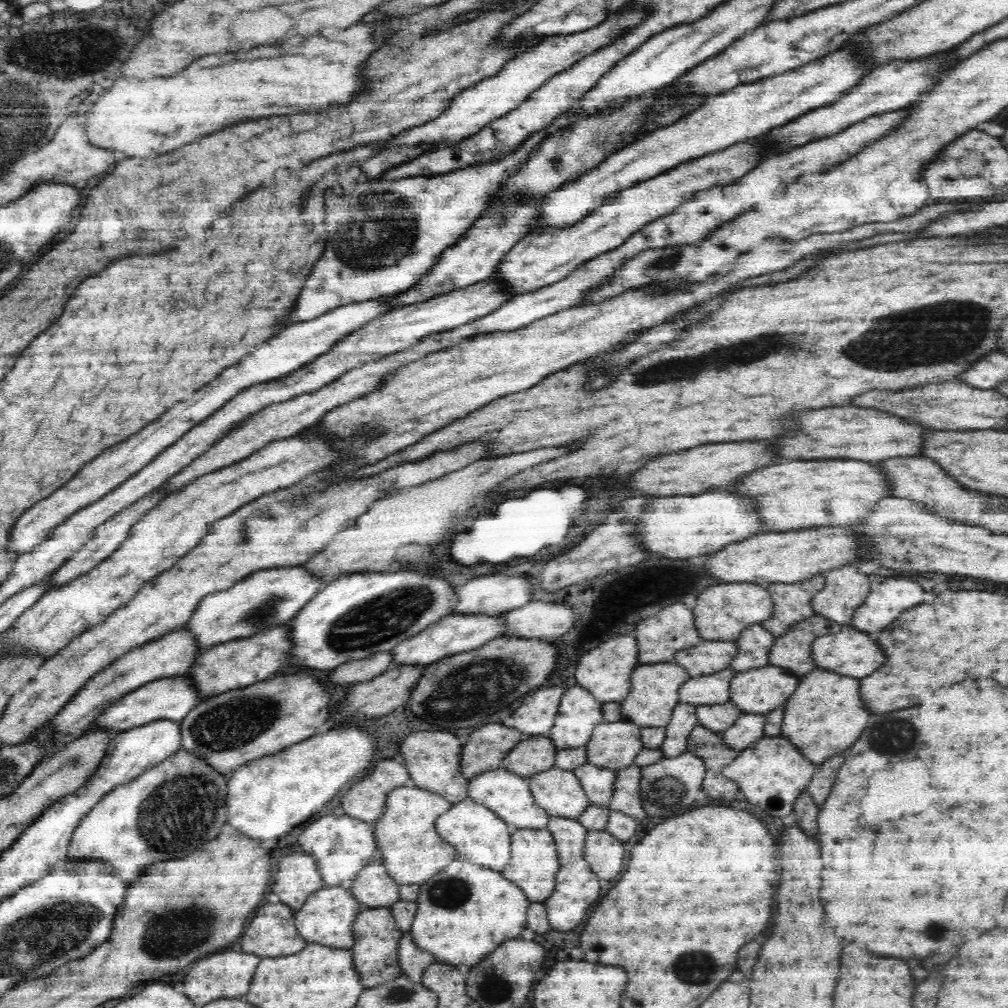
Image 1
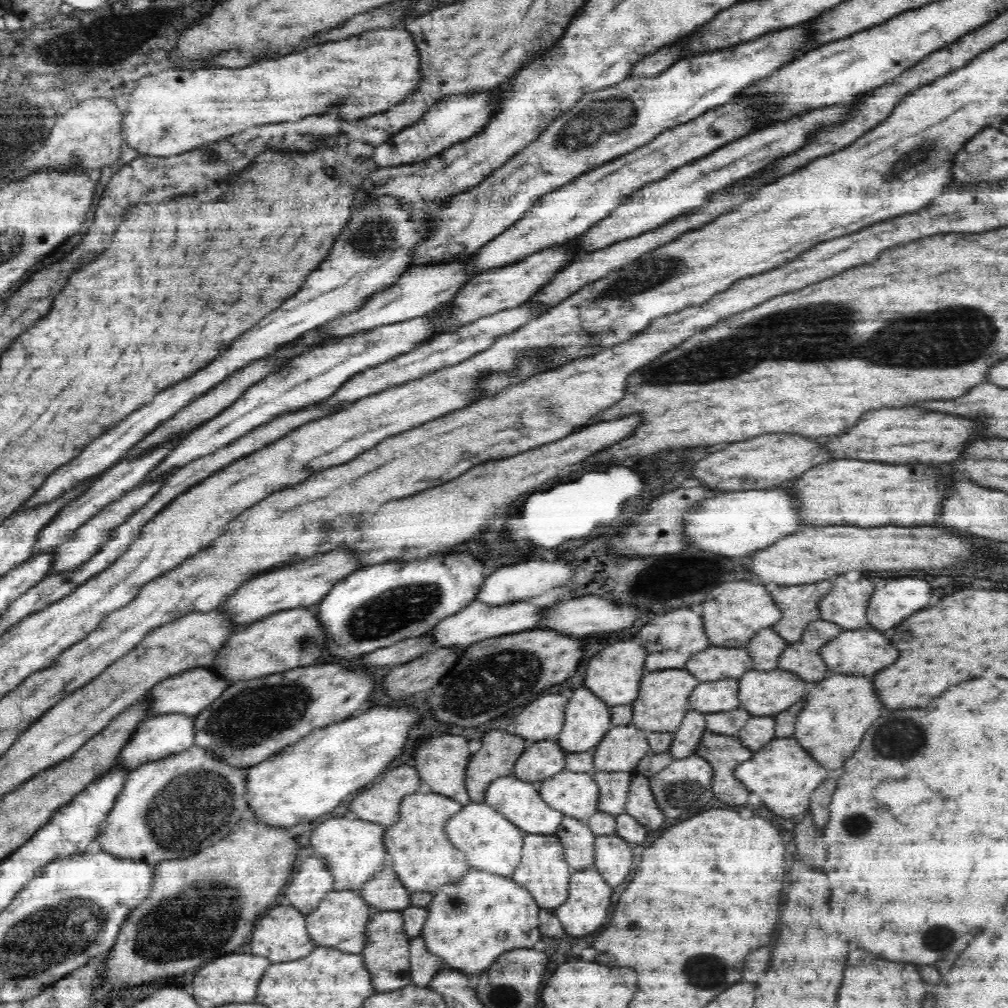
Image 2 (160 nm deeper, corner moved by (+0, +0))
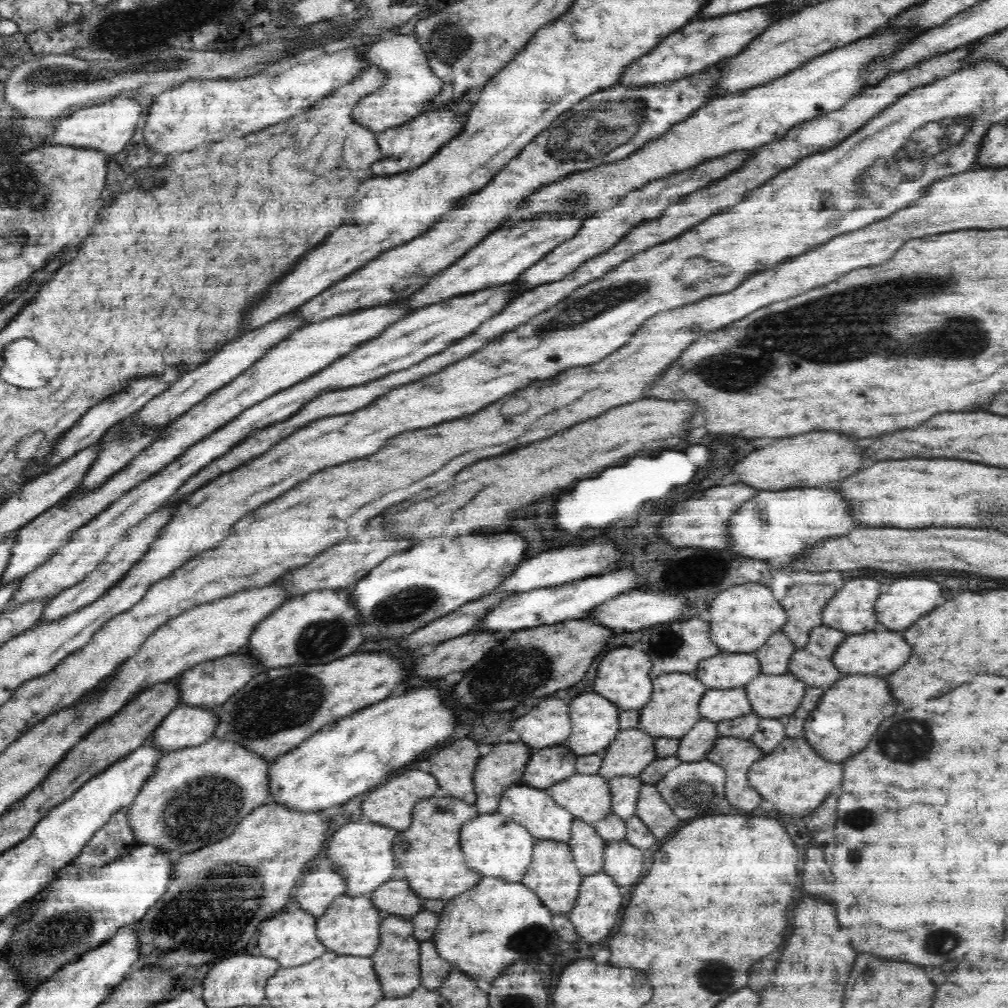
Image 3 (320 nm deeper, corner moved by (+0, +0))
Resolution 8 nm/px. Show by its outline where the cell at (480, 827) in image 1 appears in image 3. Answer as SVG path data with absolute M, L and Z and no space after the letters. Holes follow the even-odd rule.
M500 812L478 813L459 829L459 846L466 857L466 864L471 870L478 871L482 877L491 876L510 882L520 883L526 870L530 868L531 853L536 839L521 824Z

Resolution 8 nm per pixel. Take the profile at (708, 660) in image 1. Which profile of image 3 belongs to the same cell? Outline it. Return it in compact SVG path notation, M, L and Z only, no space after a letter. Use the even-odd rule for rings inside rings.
M720 652L716 656L704 657L702 662L699 662L698 668L695 669L694 674L706 688L724 689L744 687L750 680L754 680L754 677L760 676L762 671L755 653Z

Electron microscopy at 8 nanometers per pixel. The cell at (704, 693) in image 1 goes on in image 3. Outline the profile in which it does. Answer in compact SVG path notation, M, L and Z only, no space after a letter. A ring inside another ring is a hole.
M744 687L714 688L702 694L698 710L704 719L716 723L746 716L751 713L751 706Z

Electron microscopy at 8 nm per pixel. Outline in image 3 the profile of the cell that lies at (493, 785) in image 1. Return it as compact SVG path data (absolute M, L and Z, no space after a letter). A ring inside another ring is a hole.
M523 782L507 786L503 796L499 798L498 812L526 827L536 840L555 839L564 843L569 841L571 825L575 820L570 812L554 802L547 789L534 788Z

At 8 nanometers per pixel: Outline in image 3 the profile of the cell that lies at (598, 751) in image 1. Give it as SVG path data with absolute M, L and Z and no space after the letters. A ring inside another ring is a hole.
M639 728L620 730L603 751L599 775L605 779L616 776L636 776L658 757L655 737Z

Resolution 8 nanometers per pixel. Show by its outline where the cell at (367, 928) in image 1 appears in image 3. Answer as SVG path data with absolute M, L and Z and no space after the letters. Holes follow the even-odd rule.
M388 915L382 919L379 925L378 948L371 953L370 958L382 990L388 990L388 996L406 996L421 986L420 941L414 937L414 927L409 918Z

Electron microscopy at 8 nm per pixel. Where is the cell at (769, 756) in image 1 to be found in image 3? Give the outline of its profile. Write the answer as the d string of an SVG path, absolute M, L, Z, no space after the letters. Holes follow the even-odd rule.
M787 736L778 748L772 749L750 766L747 779L762 798L772 802L774 810L784 812L786 816L803 818L816 811L830 792L842 784L842 764L830 764L824 760L810 748L810 744L806 744L804 736Z

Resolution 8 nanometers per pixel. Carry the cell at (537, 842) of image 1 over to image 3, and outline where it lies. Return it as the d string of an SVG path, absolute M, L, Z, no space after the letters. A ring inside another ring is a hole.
M555 839L536 840L531 853L530 868L522 876L521 883L526 885L553 915L567 916L574 908L578 898L582 877L571 858L570 846Z

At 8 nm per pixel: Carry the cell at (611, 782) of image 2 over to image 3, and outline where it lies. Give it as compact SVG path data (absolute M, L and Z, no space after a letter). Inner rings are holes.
M616 776L607 781L612 796L611 812L625 821L636 816L635 805L643 780L639 776Z

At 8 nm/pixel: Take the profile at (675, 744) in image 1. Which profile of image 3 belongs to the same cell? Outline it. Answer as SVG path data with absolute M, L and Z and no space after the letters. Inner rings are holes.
M702 718L696 721L684 736L681 736L676 756L682 762L704 760L718 737L720 734L716 723Z

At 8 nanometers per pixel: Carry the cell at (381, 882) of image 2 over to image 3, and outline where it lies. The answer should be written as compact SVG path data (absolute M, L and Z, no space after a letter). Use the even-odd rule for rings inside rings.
M400 874L380 884L371 892L370 897L376 908L389 915L410 918L423 910L420 896L412 891L407 880Z

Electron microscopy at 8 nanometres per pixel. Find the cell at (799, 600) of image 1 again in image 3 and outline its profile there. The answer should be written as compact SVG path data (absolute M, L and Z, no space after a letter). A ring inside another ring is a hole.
M814 584L791 586L780 604L787 614L782 632L788 636L796 649L806 648L811 629L822 625L822 610L837 592L832 585Z

